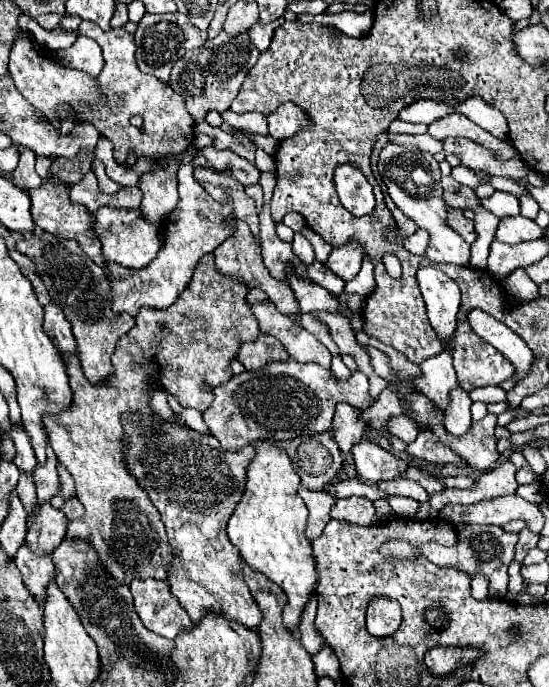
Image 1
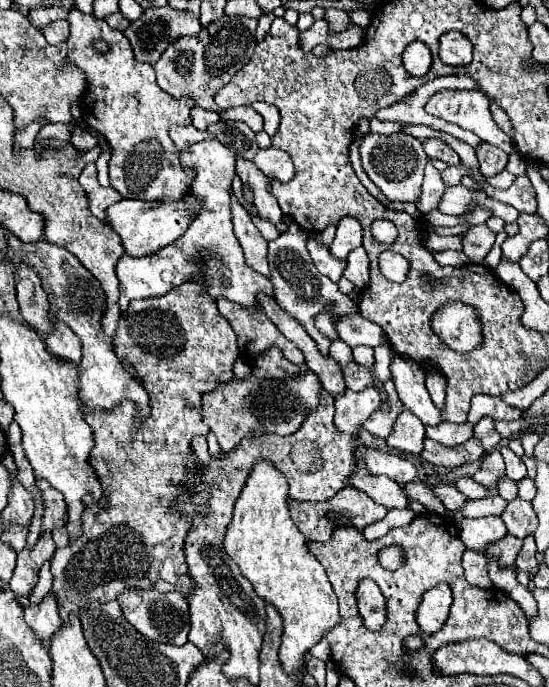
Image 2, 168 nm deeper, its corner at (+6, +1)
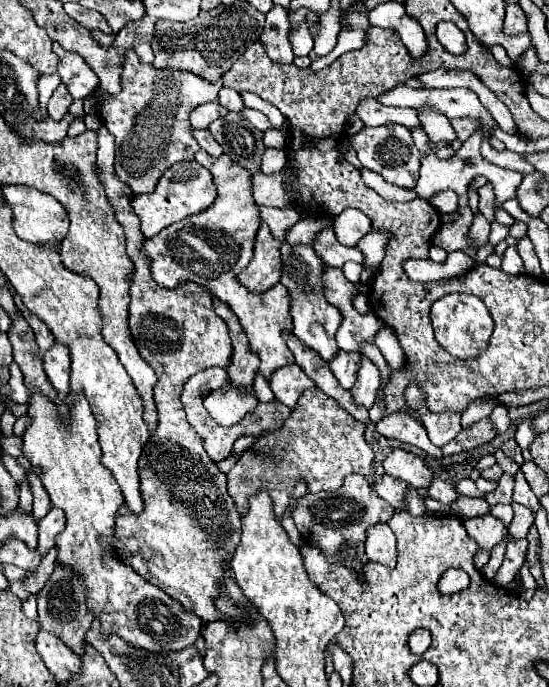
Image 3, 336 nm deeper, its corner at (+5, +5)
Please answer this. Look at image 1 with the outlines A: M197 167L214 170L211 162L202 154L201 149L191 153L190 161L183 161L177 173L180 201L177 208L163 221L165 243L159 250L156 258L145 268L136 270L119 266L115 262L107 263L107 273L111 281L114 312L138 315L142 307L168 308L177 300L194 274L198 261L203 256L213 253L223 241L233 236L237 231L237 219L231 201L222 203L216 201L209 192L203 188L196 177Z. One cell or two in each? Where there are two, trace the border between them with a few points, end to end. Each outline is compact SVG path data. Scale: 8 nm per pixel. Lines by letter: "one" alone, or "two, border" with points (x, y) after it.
A: one

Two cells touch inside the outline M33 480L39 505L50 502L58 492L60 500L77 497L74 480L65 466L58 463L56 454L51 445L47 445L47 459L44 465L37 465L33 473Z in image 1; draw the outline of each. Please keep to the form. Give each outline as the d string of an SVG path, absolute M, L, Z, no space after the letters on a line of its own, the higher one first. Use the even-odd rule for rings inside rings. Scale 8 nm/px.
M47 445L47 459L44 465L37 465L33 480L39 505L50 502L58 492L61 492L61 480L57 471L58 459L51 445Z
M59 463L57 466L57 471L59 472L59 477L61 480L61 492L58 498L62 500L64 496L66 496L68 499L71 497L77 497L76 488L74 488L75 483L72 479L72 475L70 475L70 472L66 470L65 466L62 466L62 464Z

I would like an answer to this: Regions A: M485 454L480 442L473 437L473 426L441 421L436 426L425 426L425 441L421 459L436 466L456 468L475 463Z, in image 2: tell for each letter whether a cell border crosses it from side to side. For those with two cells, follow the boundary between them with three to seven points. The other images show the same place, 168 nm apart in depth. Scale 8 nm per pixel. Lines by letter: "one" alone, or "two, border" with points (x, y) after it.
A: two, border (472, 437), (456, 445), (447, 445), (438, 440), (425, 438)

